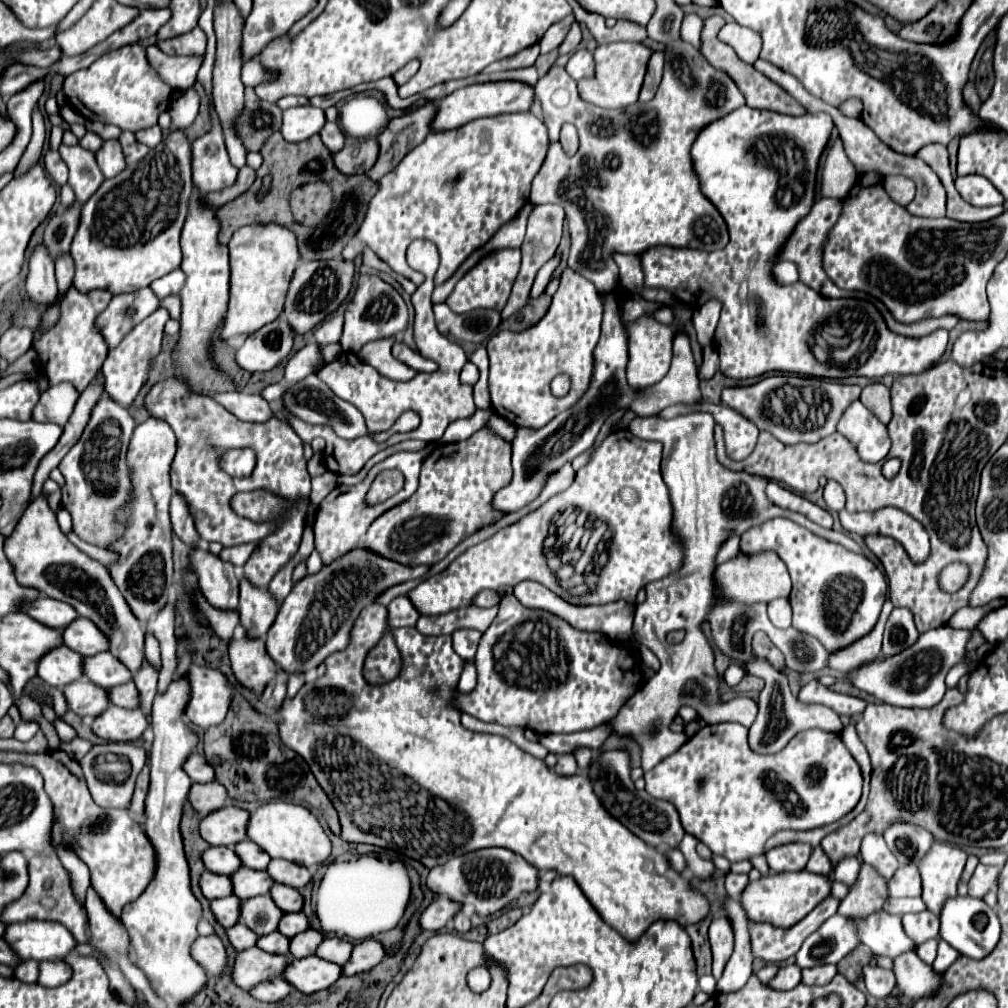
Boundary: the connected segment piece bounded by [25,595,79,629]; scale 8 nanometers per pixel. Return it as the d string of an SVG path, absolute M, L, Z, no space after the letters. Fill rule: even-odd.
M41 595L41 601L33 601L33 605L25 609L25 613L41 621L43 625L49 625L55 629L65 629L65 625L71 625L79 617L77 611L69 603L43 597L43 595Z

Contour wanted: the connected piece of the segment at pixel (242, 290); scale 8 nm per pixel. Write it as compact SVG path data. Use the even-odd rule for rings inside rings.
M279 223L247 225L237 229L237 233L233 233L229 241L229 255L231 255L231 299L221 333L223 339L241 333L243 335L255 333L257 329L275 321L283 313L287 289L293 279L297 261L301 257L295 233L291 233L289 227L283 227Z

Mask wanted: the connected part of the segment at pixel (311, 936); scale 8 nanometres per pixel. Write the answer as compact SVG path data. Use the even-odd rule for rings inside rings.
M309 929L307 933L299 933L297 937L291 939L289 953L295 959L303 959L303 957L309 957L309 955L315 955L315 951L321 945L323 939L325 939L325 935L321 931L315 931L315 929Z

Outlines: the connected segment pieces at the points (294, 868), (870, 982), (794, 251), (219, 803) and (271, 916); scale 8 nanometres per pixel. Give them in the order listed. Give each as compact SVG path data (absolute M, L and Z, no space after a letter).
M273 859L269 863L269 867L267 867L267 873L277 883L283 883L283 885L289 885L289 887L295 887L295 889L305 887L313 877L307 867L291 863L291 861L285 861L285 859Z
M875 963L863 967L863 979L865 979L865 987L867 987L869 995L873 995L875 999L887 997L893 991L893 987L895 987L893 971L881 969Z
M821 197L815 205L813 211L797 225L793 237L789 237L789 243L785 245L785 253L781 253L783 261L793 261L798 266L801 273L801 281L805 285L809 285L811 289L815 289L817 293L821 293L823 297L859 297L857 291L843 291L839 289L823 271L822 254L825 241L829 237L829 231L833 229L833 225L837 223L837 219L841 217L841 199L833 199L833 197Z
M205 783L205 785L193 785L189 791L189 801L195 807L199 815L213 813L215 809L223 809L227 803L227 789L223 785L215 783Z
M269 895L253 897L241 903L241 923L245 923L257 935L269 935L277 931L277 925L285 913L269 899Z

